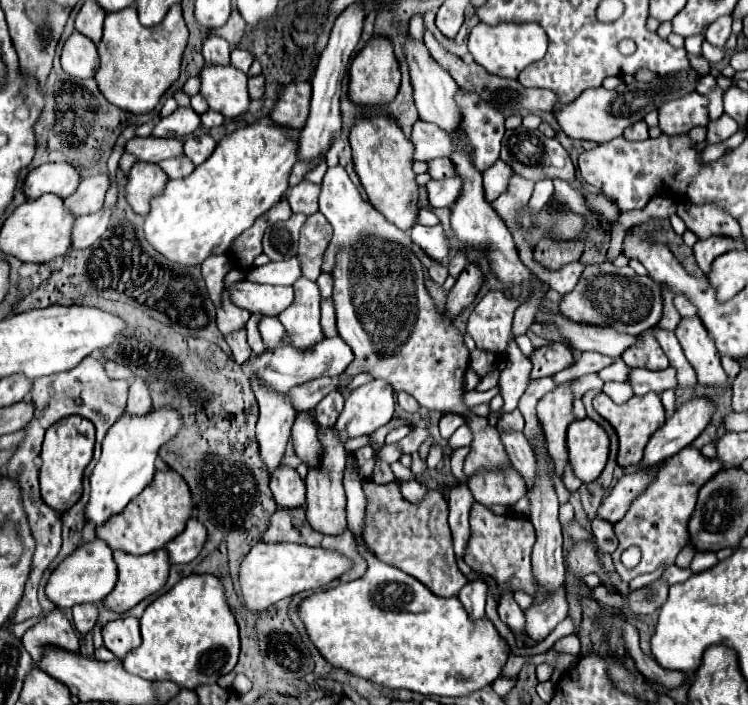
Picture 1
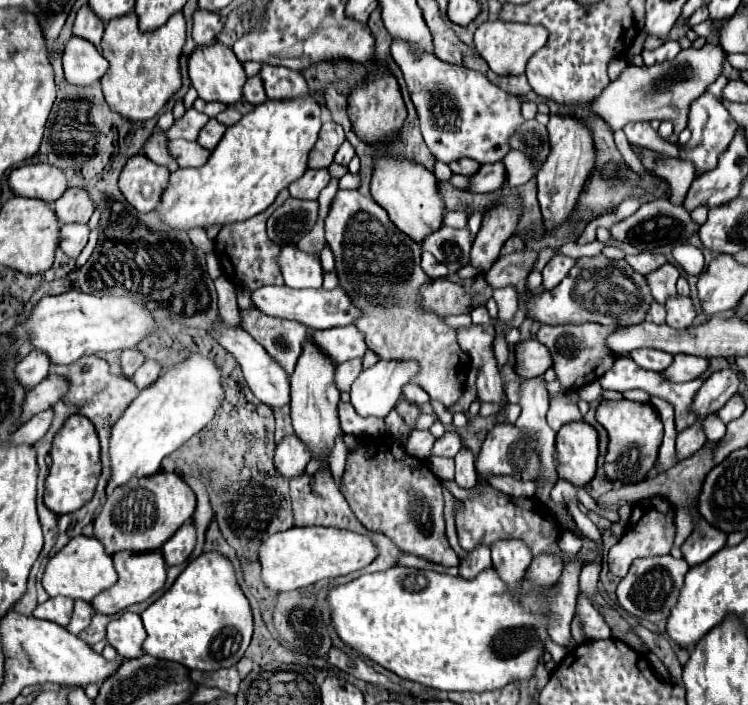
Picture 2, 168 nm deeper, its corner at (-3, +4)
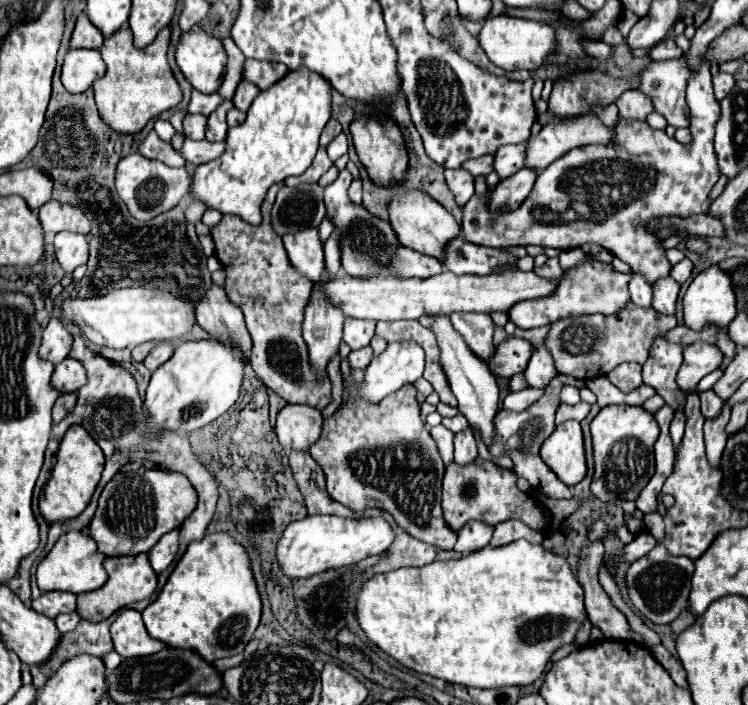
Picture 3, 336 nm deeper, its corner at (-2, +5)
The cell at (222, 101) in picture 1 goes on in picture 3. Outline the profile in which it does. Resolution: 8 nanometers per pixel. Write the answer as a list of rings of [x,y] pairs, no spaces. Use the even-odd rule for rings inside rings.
[[[207,32],[183,34],[175,60],[187,82],[203,94],[217,92],[221,80],[225,78],[227,56],[223,44]]]

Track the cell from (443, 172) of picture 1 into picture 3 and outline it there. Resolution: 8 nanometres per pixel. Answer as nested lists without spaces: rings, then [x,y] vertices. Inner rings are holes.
[[[481,156],[477,160],[467,160],[467,164],[463,164],[461,168],[471,172],[473,176],[485,176],[493,172],[493,156]]]

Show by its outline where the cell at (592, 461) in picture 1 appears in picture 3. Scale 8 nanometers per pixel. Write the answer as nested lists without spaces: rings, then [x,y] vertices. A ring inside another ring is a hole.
[[[569,420],[555,428],[555,432],[541,446],[541,460],[561,478],[561,482],[575,486],[587,476],[583,432],[579,422]]]

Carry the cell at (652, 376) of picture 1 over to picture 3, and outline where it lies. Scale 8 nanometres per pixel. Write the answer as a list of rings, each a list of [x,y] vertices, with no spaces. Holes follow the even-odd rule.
[[[691,344],[683,350],[683,364],[677,372],[677,386],[683,390],[693,390],[703,376],[717,370],[723,360],[723,354],[717,346],[711,344]]]

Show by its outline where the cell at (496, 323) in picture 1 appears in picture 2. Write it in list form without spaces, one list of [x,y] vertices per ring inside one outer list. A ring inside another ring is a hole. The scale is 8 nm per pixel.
[[[484,305],[474,307],[474,309],[472,309],[472,313],[470,313],[470,317],[472,317],[472,321],[474,321],[476,325],[486,325],[486,323],[492,323],[492,317],[488,315],[488,311],[486,311],[486,307],[484,307]]]

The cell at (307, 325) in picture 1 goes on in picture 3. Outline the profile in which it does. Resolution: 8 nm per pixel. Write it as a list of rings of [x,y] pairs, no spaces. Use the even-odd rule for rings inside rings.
[[[305,228],[305,232],[285,234],[283,244],[285,244],[287,256],[293,264],[293,268],[301,276],[305,276],[313,284],[317,284],[321,280],[323,270],[325,270],[323,244],[317,236],[317,228]]]

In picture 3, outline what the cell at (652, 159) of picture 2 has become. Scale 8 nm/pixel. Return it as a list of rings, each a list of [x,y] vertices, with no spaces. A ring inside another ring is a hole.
[[[579,116],[579,118],[569,118],[569,120],[551,120],[543,126],[543,130],[529,140],[527,144],[527,156],[525,156],[525,168],[535,168],[537,172],[545,170],[551,162],[567,154],[571,148],[577,146],[587,146],[587,144],[603,144],[607,146],[613,140],[613,130],[605,128],[601,120],[595,116]]]

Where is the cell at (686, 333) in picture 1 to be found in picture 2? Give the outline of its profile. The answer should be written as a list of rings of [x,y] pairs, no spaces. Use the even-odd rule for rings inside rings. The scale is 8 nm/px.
[[[670,295],[666,299],[666,325],[674,327],[674,329],[686,329],[692,325],[694,319],[694,305],[690,301],[690,297],[684,295]]]

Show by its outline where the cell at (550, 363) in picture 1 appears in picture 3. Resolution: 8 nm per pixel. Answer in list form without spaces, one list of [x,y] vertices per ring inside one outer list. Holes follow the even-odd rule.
[[[511,336],[497,346],[493,360],[489,360],[489,370],[499,378],[511,378],[525,372],[531,354],[533,346],[527,340]]]

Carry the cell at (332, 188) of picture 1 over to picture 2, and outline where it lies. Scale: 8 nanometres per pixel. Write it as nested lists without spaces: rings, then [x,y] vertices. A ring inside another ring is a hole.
[[[344,141],[344,143],[340,145],[340,149],[336,151],[336,155],[334,155],[334,161],[336,161],[336,163],[342,163],[342,165],[348,165],[352,157],[354,157],[354,147],[352,147],[348,141]]]

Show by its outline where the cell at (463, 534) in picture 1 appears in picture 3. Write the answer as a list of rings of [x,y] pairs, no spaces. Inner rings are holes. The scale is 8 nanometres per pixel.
[[[471,428],[461,434],[455,434],[455,460],[453,462],[465,466],[465,464],[471,464],[475,458],[477,458],[477,444],[475,444]]]

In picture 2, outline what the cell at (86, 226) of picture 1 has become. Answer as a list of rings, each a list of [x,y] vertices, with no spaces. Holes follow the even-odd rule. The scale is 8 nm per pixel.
[[[62,225],[58,247],[70,257],[76,259],[88,241],[88,225]]]

